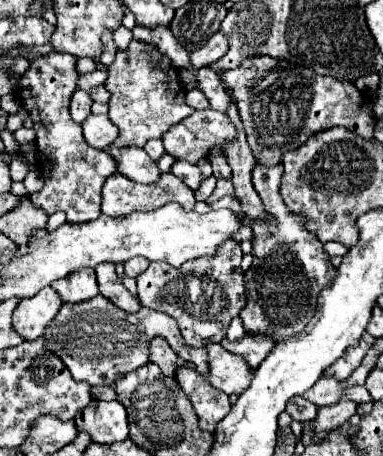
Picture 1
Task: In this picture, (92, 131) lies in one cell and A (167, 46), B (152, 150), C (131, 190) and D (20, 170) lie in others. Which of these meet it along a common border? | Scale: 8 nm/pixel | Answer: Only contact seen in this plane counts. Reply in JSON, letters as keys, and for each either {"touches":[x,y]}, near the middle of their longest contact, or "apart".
{"A":"apart","B":"apart","C":"apart","D":"apart"}

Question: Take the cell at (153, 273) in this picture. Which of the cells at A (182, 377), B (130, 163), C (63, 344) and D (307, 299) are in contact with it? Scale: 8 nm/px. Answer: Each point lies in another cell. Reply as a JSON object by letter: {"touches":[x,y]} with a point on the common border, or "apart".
{"A":"apart","B":"apart","C":{"touches":[176,322]},"D":{"touches":[245,294]}}

